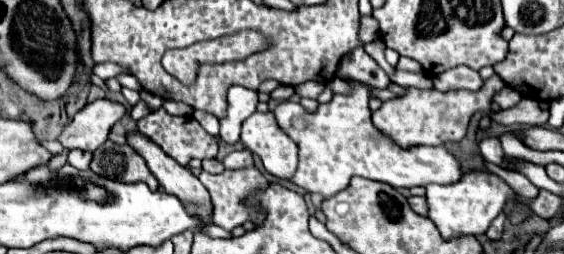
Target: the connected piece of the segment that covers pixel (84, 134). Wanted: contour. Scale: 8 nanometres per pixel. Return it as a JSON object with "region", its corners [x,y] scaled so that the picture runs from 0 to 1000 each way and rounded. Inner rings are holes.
{"region":[[[183,386],[154,409],[129,480],[112,512],[105,559],[115,583],[140,583],[140,591],[172,591],[186,551],[204,480],[222,457],[222,417],[215,402]]]}

